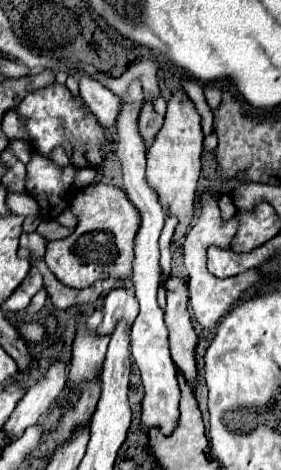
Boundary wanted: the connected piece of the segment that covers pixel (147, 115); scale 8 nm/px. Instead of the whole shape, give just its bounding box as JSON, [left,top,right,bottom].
[137,104,163,148]

